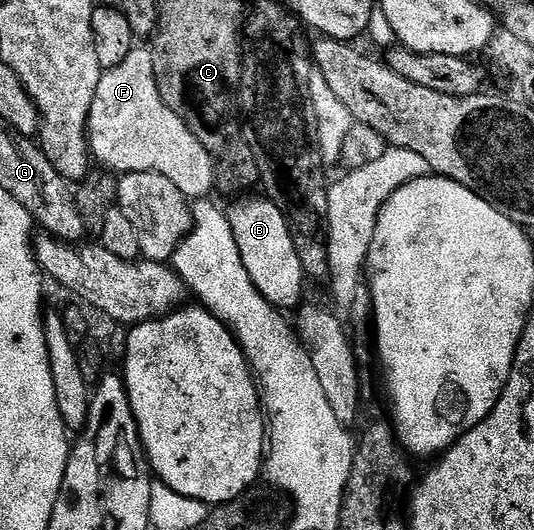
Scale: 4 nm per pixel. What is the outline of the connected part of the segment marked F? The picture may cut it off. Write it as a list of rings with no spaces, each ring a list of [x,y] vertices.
[[[132,47],[118,66],[103,71],[100,86],[96,86],[96,98],[92,98],[86,137],[90,140],[91,157],[106,167],[103,169],[118,174],[146,171],[164,175],[194,202],[215,191],[214,160],[200,146],[192,130],[160,98],[149,47]]]

